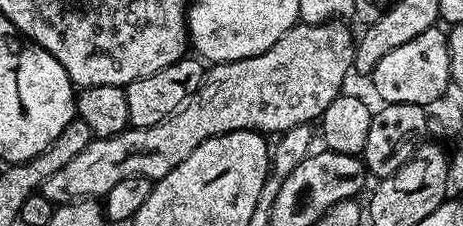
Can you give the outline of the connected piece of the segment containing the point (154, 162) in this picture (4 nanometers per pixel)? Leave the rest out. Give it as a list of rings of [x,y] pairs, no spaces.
[[[341,20],[319,24],[298,21],[267,52],[210,65],[205,83],[167,120],[151,128],[130,128],[110,138],[94,138],[79,156],[54,172],[39,192],[55,204],[101,200],[119,180],[167,176],[208,138],[240,130],[280,136],[296,126],[316,123],[327,104],[343,93],[341,85],[353,70],[355,34],[345,25]]]

